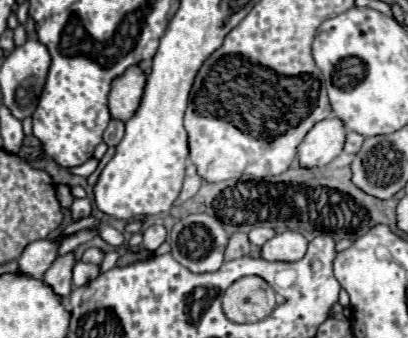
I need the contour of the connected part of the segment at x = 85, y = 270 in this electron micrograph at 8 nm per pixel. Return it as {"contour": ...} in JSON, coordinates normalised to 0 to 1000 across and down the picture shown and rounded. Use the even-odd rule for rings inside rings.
{"contour":[[[194,772],[194,778],[184,778],[184,796],[179,796],[179,843],[199,849],[199,843],[228,831],[238,814],[243,814],[243,784]]]}

